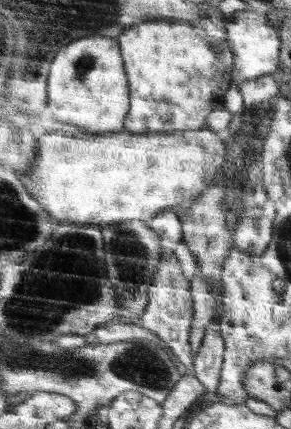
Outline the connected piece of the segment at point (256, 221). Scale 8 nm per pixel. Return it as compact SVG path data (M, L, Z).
M268 199L261 218L244 217L238 220L238 226L232 227L233 246L249 257L260 256L270 245L274 219L275 206Z

